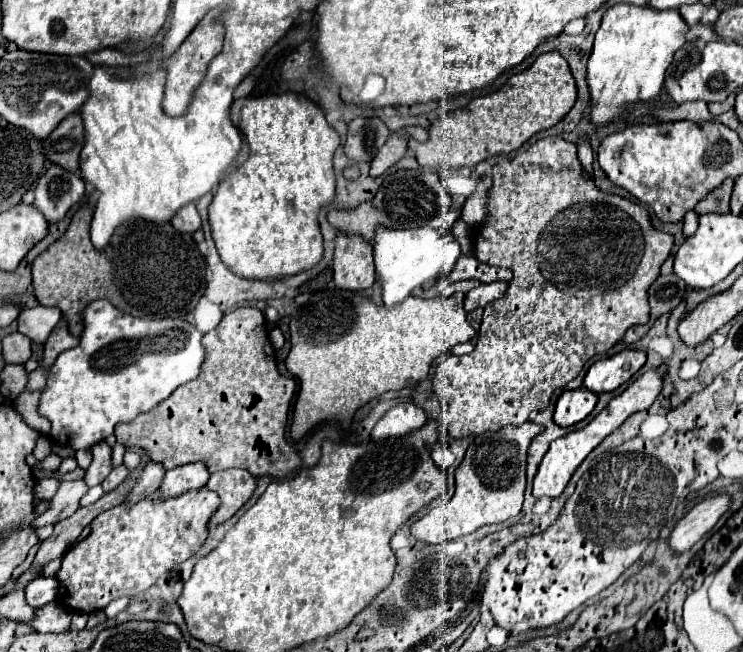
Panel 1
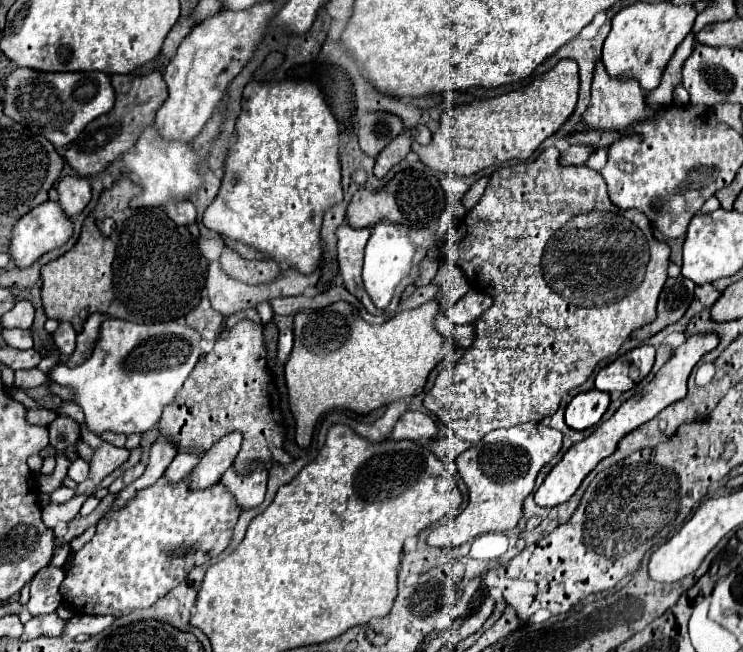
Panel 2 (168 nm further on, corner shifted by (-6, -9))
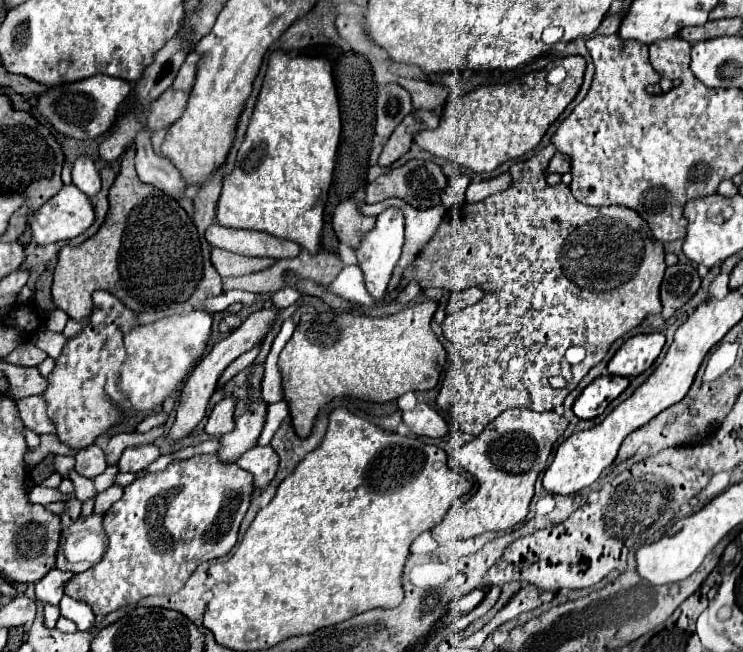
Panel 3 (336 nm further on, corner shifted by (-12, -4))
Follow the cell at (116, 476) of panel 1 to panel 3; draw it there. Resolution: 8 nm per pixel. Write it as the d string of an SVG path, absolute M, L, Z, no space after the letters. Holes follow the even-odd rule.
M144 444L144 446L138 446L138 448L126 448L118 466L120 466L120 472L142 472L146 470L148 464L152 464L156 458L160 456L160 450L156 444Z

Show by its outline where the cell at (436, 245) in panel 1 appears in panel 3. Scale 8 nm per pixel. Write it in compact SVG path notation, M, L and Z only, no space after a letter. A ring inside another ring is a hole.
M388 208L384 210L378 218L376 218L376 226L368 232L364 232L358 248L356 248L356 256L358 262L356 266L362 270L364 274L364 284L366 290L370 292L372 298L382 298L386 292L386 286L390 282L392 270L400 258L402 252L402 244L404 244L404 214L400 208Z

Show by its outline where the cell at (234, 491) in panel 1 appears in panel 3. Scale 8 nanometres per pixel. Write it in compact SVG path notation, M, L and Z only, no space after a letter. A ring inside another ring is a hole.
M252 446L238 458L236 464L254 474L256 488L264 488L278 470L278 454L272 450L272 446Z

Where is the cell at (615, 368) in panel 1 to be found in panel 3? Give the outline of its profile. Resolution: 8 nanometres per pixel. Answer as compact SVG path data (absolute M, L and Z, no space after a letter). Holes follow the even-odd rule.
M662 332L636 334L628 338L608 362L608 372L626 378L646 372L652 366L652 362L660 356L664 342L666 336Z

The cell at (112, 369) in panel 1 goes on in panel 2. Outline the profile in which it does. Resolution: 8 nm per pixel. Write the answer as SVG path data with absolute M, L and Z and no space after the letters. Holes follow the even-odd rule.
M106 319L100 325L100 337L98 337L98 343L94 347L92 357L76 367L56 365L50 371L50 377L58 385L68 387L72 391L72 403L76 403L82 409L84 425L94 435L100 437L108 431L126 433L126 435L146 433L160 421L162 409L176 401L184 381L190 377L200 355L202 355L200 333L190 329L182 321L138 325L138 323L124 321L124 319Z

